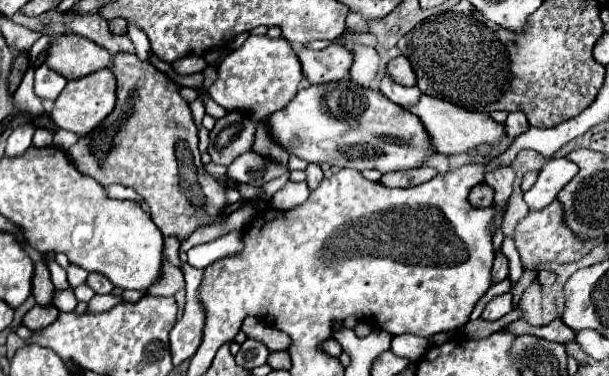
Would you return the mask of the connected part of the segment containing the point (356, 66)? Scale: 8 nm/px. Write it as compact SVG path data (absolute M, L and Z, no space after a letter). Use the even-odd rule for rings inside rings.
M346 45L348 49L354 51L354 63L350 69L350 79L364 85L364 87L374 87L376 79L376 69L378 69L378 53L374 47L366 45Z

